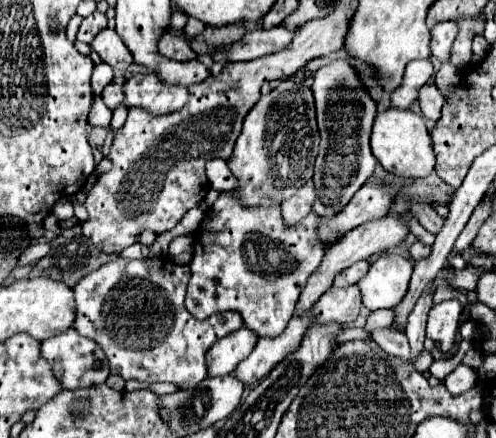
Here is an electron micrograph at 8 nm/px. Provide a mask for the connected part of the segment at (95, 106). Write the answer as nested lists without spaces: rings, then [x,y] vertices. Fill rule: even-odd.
[[[96,97],[94,103],[92,103],[92,109],[90,109],[88,123],[94,125],[94,127],[108,127],[110,119],[112,119],[112,111],[104,105],[102,97]]]

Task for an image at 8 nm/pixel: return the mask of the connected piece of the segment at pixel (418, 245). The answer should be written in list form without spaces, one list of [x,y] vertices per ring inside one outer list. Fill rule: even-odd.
[[[416,241],[408,247],[410,253],[410,261],[422,260],[430,255],[430,245],[424,245],[422,241]]]

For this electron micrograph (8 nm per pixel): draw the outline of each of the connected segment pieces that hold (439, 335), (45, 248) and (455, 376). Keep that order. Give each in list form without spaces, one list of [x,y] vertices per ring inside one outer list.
[[[442,301],[430,309],[428,315],[428,327],[426,337],[440,343],[440,351],[446,353],[456,343],[456,329],[458,329],[458,317],[462,313],[462,305],[452,301]]]
[[[42,243],[42,245],[32,245],[32,247],[28,247],[28,249],[22,253],[22,257],[20,257],[20,265],[28,265],[28,263],[34,263],[34,261],[46,257],[50,249],[50,243]]]
[[[458,365],[458,367],[448,375],[448,379],[446,379],[444,383],[446,383],[446,389],[448,389],[452,395],[462,395],[462,393],[466,393],[468,389],[474,387],[476,377],[478,377],[478,373],[476,373],[472,367],[468,367],[468,365]]]

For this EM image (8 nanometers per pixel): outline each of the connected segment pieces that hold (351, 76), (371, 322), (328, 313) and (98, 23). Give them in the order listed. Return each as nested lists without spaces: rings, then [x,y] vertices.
[[[338,59],[318,69],[312,91],[320,129],[320,153],[314,165],[314,213],[320,217],[334,217],[374,173],[376,157],[370,151],[370,129],[376,117],[376,103],[360,85],[356,71],[346,61]]]
[[[380,309],[371,312],[366,321],[366,330],[373,331],[376,328],[389,327],[393,322],[393,309]]]
[[[332,287],[326,291],[318,303],[310,311],[310,321],[312,323],[340,323],[348,325],[354,323],[362,307],[360,291],[358,287],[346,287],[346,289],[336,289]]]
[[[94,11],[92,15],[82,19],[82,25],[78,31],[78,41],[90,43],[90,39],[94,39],[94,35],[98,35],[98,31],[102,31],[104,27],[106,27],[106,15]]]

